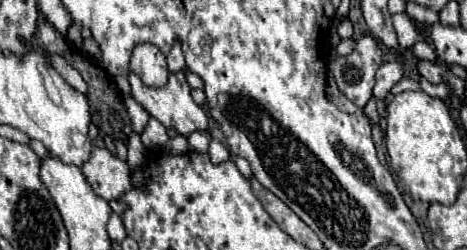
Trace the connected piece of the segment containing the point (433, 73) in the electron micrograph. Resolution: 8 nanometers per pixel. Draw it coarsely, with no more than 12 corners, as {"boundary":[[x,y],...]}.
{"boundary":[[428,60],[418,62],[418,72],[430,82],[444,82],[446,66]]}

